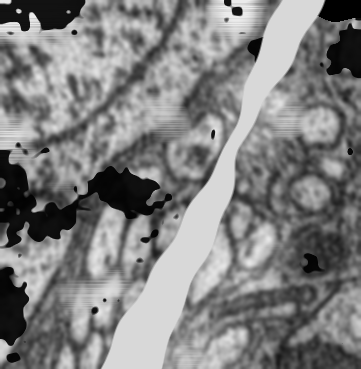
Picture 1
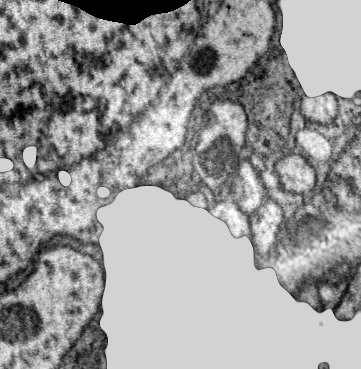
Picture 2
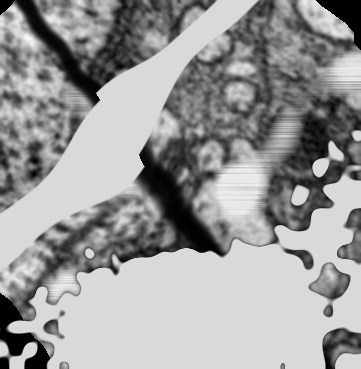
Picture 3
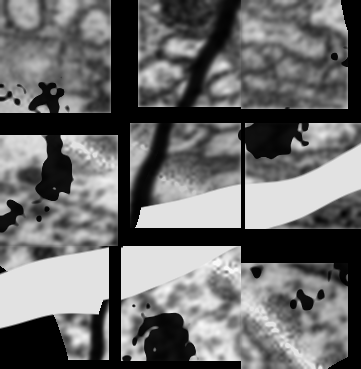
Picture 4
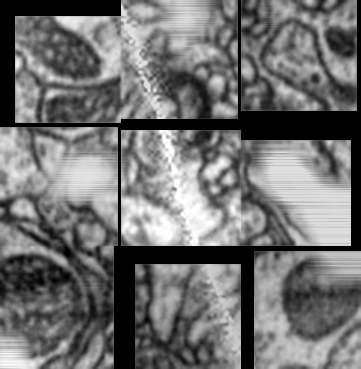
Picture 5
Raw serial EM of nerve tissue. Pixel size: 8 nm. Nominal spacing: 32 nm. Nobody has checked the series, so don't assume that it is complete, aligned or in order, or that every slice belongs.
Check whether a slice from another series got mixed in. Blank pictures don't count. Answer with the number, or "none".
5

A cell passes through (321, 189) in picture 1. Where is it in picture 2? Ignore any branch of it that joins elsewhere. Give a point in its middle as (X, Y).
(298, 176)

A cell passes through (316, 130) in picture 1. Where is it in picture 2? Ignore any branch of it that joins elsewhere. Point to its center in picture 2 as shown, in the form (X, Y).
(321, 106)

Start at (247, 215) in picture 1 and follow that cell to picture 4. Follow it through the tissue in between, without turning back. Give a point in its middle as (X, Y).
(158, 74)

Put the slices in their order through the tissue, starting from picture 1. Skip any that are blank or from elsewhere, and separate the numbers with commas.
1, 3, 4, 2

